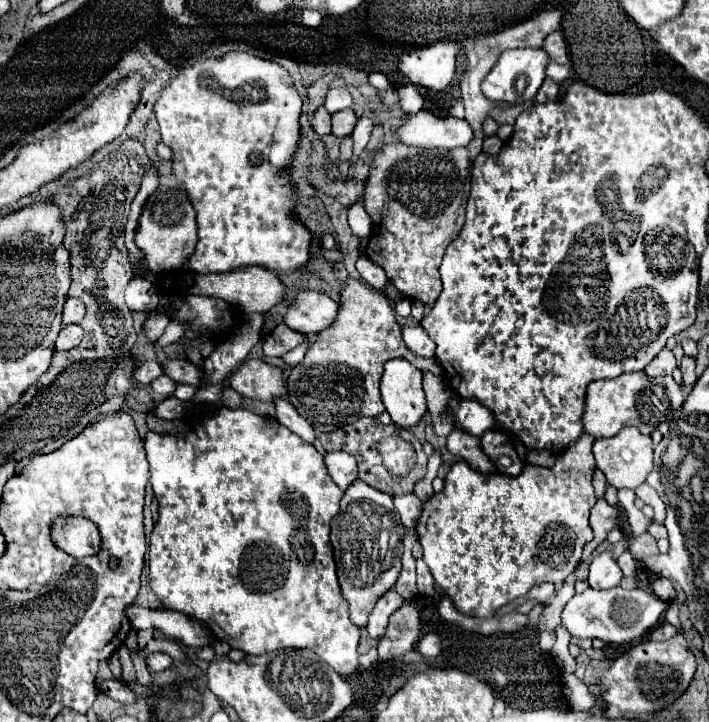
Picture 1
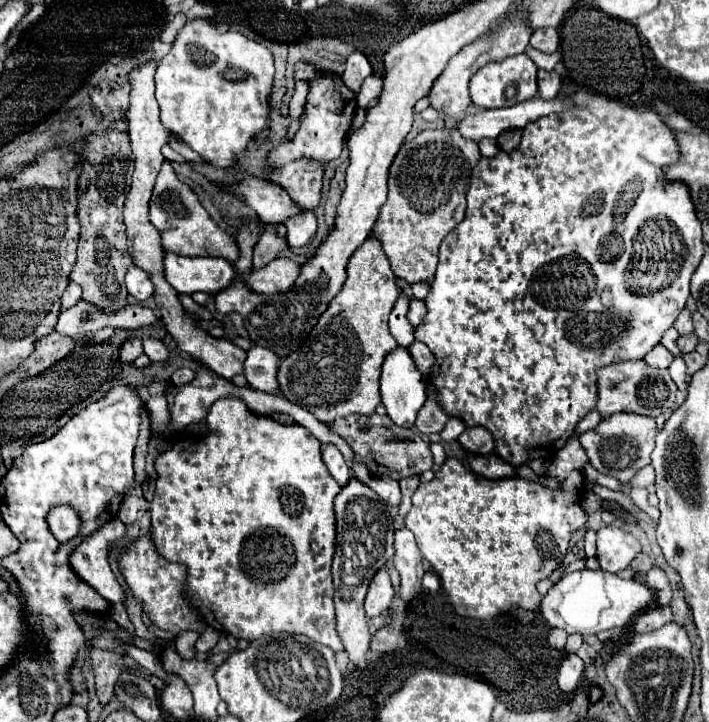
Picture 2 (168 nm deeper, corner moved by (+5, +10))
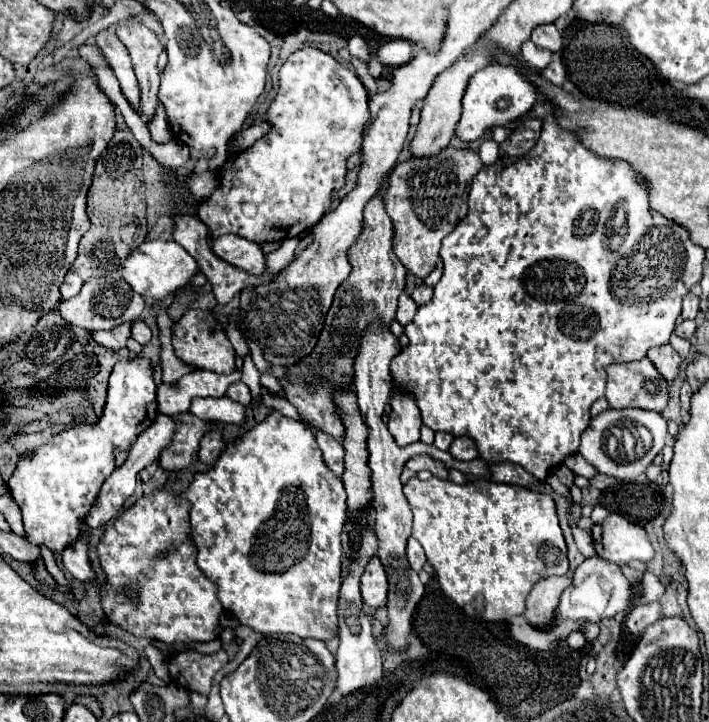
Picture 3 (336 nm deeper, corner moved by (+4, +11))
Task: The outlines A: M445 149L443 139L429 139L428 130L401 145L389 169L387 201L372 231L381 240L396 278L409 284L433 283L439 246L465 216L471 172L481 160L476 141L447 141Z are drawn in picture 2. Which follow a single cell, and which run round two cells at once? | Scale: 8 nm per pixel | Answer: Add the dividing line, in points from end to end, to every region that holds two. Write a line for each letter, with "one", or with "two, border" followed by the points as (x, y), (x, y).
A: one

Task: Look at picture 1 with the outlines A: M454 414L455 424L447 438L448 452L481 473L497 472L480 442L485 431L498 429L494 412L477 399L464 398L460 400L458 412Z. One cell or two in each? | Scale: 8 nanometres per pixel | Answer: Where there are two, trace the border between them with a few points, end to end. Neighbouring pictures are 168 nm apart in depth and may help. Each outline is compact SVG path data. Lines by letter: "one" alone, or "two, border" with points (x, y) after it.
A: two, border (454, 425), (467, 431), (480, 437)

